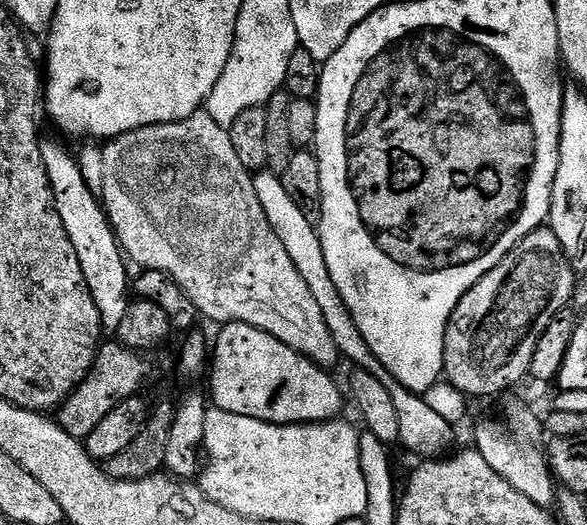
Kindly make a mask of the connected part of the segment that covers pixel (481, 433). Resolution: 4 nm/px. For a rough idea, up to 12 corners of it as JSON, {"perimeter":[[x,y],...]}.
{"perimeter":[[506,409],[510,437],[498,425],[478,429],[488,467],[538,506],[557,490],[538,445],[540,417]]}

